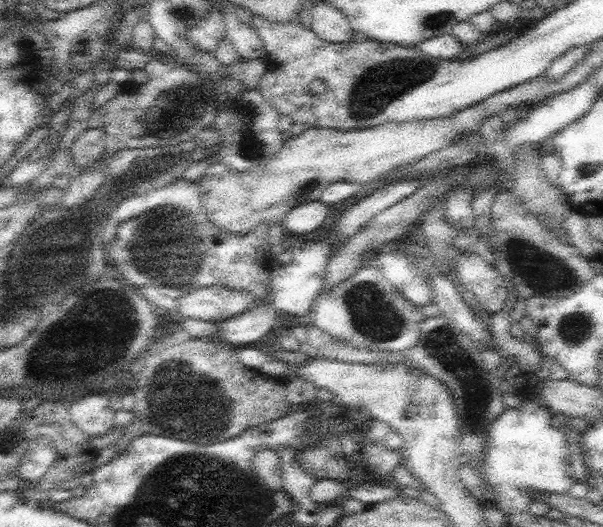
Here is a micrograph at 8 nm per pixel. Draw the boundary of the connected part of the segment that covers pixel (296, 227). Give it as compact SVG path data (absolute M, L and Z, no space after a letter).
M322 200L310 201L291 209L283 228L298 235L306 235L320 229L326 223L326 217L330 217L328 205Z

